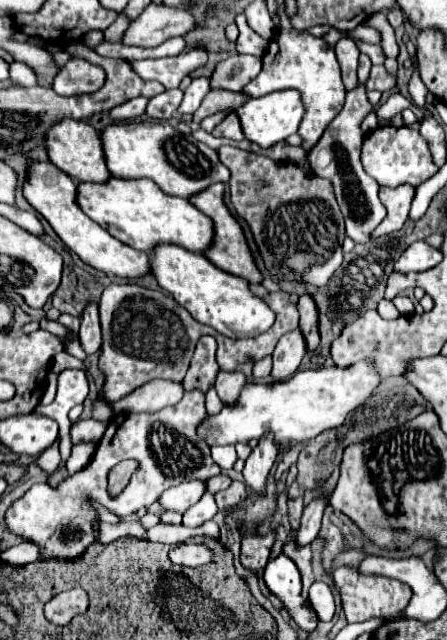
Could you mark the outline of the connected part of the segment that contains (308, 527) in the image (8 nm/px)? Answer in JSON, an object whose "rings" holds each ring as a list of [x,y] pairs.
{"rings":[[[323,491],[319,497],[315,497],[303,511],[303,519],[301,519],[301,527],[297,531],[297,543],[299,545],[309,545],[319,529],[321,529],[321,517],[323,517],[323,511],[325,507],[329,505],[329,499],[327,499],[327,493]]]}

